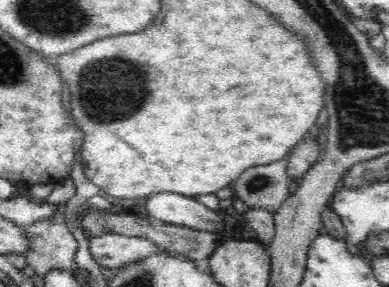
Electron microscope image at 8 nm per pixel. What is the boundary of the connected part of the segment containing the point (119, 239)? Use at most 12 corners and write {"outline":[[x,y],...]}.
{"outline":[[108,232],[89,237],[100,266],[118,269],[161,249],[143,237]]}

